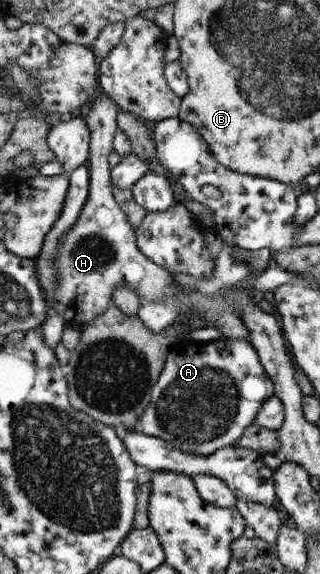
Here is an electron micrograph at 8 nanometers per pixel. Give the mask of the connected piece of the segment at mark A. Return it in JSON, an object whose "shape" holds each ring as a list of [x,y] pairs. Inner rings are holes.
{"shape":[[[223,337],[213,343],[177,339],[169,348],[159,378],[151,388],[151,400],[137,422],[137,430],[165,440],[171,447],[185,453],[207,457],[217,449],[235,446],[235,441],[255,421],[263,402],[273,393],[273,381],[270,381],[257,348],[251,342]]]}

